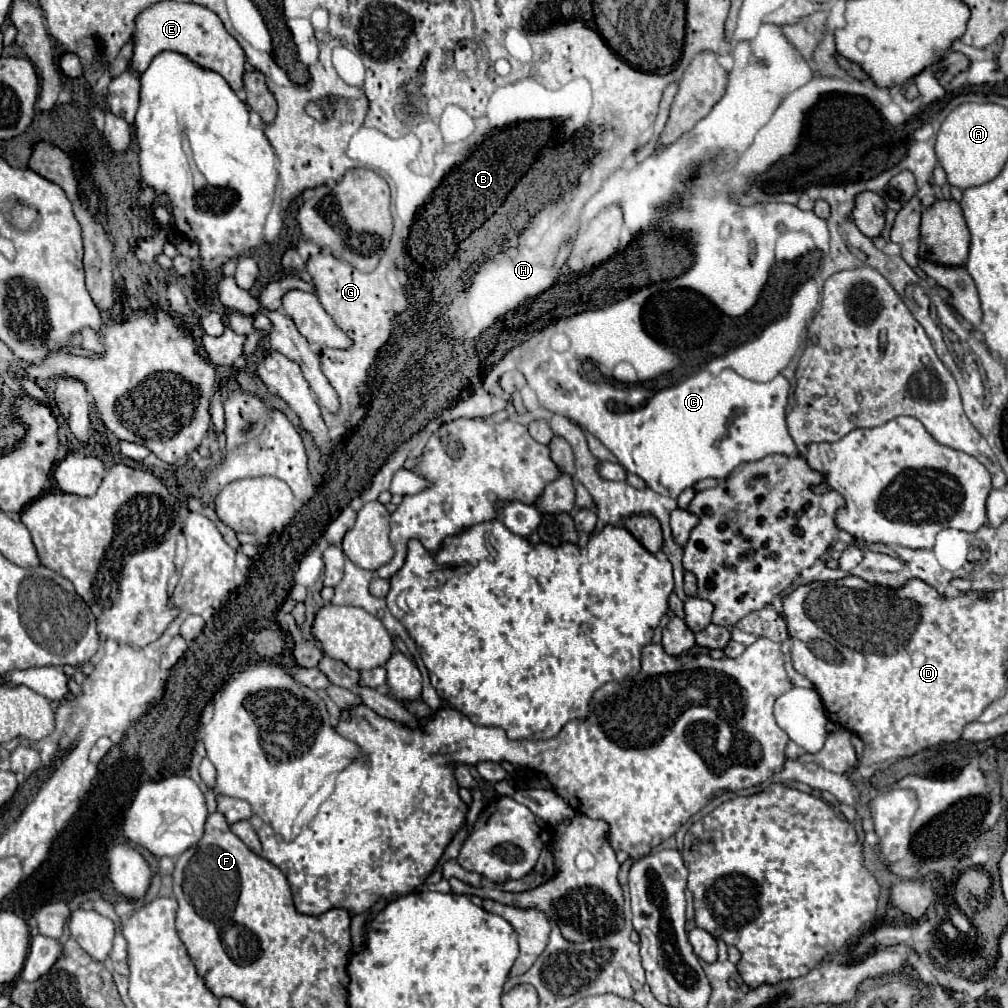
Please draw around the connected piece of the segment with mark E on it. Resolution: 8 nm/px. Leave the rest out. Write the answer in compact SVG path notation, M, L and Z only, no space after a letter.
M160 2L146 8L136 20L134 44L136 48L132 56L132 68L138 72L144 72L144 68L148 68L150 60L158 52L174 50L188 56L200 66L218 72L234 92L244 88L244 64L246 64L244 50L226 32L222 20L204 6L186 2Z

